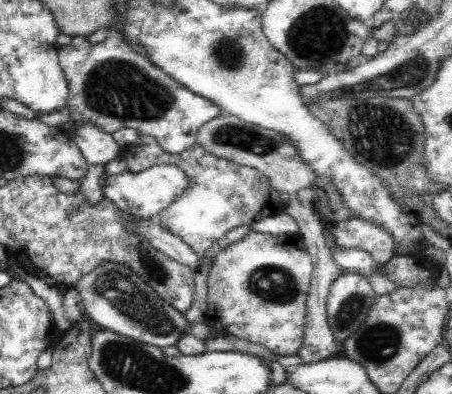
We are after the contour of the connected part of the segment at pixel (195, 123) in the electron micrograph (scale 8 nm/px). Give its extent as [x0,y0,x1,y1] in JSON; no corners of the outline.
[58,33,223,153]

